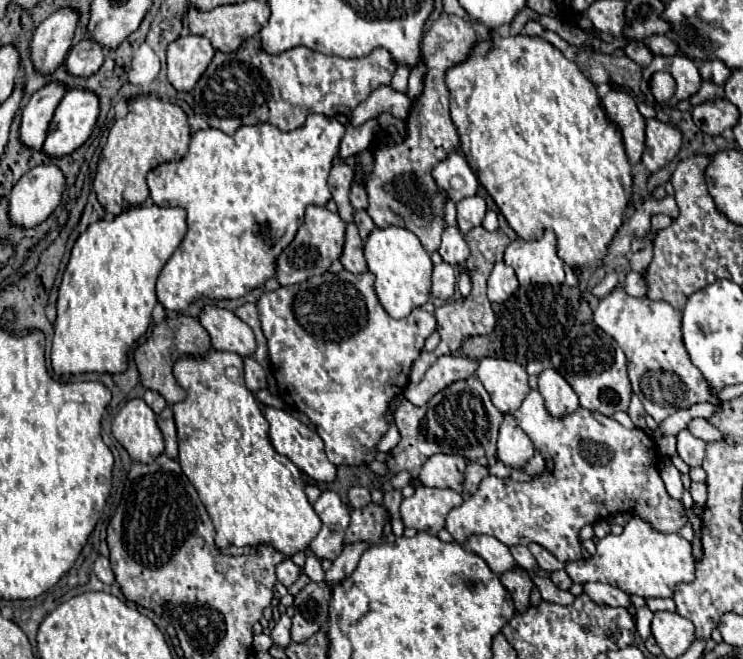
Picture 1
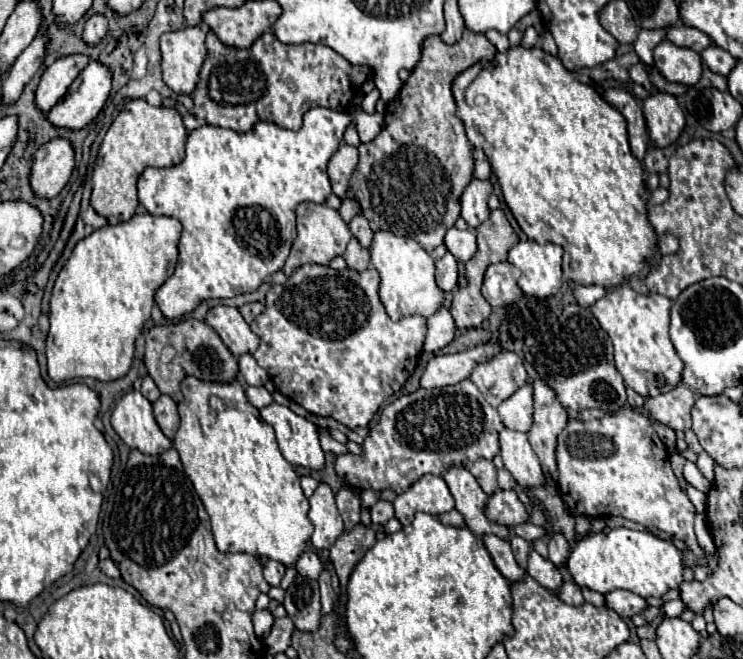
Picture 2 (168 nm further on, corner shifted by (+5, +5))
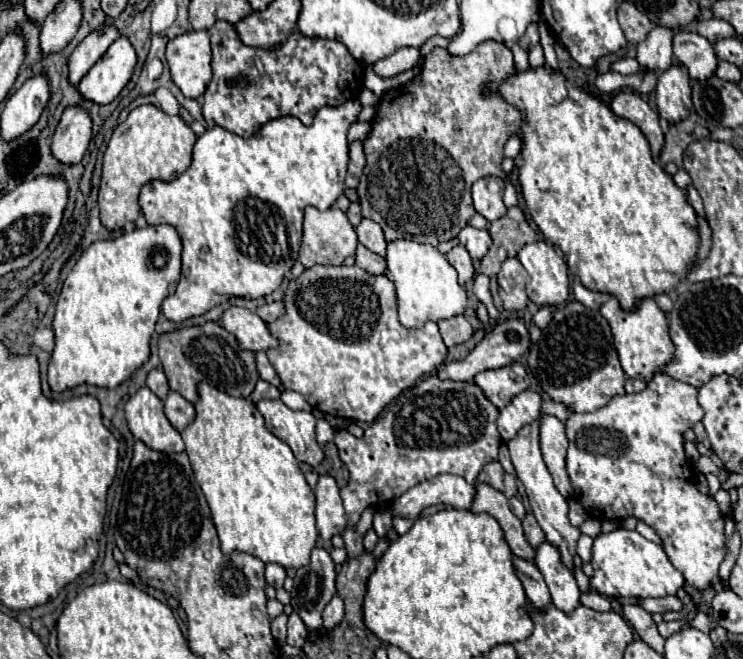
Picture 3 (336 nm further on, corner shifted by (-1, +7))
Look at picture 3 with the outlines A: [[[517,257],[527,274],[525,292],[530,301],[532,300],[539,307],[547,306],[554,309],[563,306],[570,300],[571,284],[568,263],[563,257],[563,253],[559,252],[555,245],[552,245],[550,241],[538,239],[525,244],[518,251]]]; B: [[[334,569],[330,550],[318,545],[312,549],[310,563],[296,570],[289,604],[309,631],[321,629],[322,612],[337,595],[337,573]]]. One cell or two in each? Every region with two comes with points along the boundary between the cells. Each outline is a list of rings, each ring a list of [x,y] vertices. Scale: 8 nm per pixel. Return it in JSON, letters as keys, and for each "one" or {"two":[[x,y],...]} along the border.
{"A":"one","B":"one"}

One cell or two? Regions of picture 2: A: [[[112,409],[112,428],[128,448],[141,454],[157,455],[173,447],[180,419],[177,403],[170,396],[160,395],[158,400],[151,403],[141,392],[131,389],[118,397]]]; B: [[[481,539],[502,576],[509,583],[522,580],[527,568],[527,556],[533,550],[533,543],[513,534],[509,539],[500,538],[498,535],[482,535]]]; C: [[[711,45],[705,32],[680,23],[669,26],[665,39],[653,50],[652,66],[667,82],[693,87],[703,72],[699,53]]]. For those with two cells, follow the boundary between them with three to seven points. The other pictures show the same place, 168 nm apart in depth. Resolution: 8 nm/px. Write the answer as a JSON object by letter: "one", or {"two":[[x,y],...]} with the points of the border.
{"A":{"two":[[152,403],[152,414],[157,426],[172,441]]},"B":{"two":[[509,539],[513,557],[524,571]]},"C":{"two":[[664,39],[682,46],[699,52]]}}

